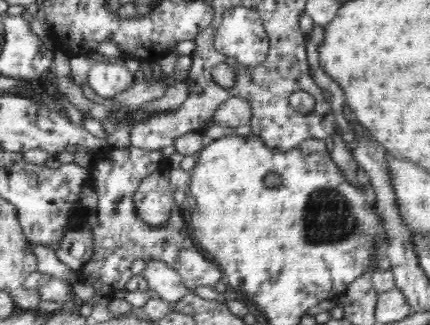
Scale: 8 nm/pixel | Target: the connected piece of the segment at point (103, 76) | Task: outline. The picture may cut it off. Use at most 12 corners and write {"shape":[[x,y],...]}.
{"shape":[[95,62],[87,82],[111,98],[135,82],[128,62]]}

